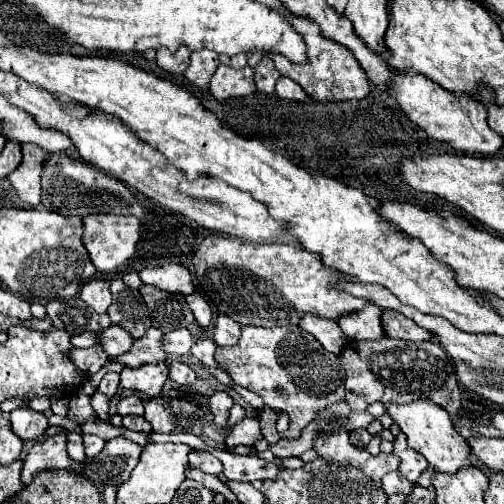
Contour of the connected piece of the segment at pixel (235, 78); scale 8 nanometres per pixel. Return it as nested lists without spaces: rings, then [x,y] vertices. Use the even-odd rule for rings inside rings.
[[[218,66],[210,80],[210,94],[216,100],[228,100],[238,96],[248,96],[256,90],[254,86],[254,70],[250,66],[242,70],[234,70],[232,66]]]

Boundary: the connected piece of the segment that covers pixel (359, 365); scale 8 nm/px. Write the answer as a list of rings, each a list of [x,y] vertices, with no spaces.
[[[380,338],[380,342],[348,342],[338,358],[342,368],[346,370],[346,402],[352,412],[362,412],[374,402],[404,404],[416,398],[428,398],[448,414],[456,414],[460,410],[460,388],[454,364],[436,342],[406,342],[394,338]]]

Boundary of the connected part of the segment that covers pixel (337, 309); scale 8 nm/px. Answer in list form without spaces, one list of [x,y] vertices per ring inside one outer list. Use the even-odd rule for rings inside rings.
[[[208,234],[192,258],[196,292],[206,296],[218,312],[246,326],[296,326],[304,314],[316,314],[336,320],[340,314],[360,310],[368,304],[348,292],[330,288],[344,278],[336,270],[328,270],[316,254],[288,244],[248,244],[232,236]]]

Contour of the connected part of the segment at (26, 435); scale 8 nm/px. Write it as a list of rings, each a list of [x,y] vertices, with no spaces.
[[[18,408],[10,412],[10,424],[14,434],[20,436],[22,440],[40,440],[44,430],[48,428],[48,418],[42,412]]]

